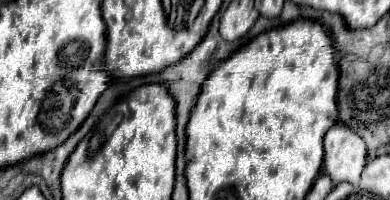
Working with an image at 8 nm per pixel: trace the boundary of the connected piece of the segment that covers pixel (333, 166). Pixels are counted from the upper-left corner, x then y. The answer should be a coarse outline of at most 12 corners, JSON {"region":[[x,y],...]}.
{"region":[[342,122],[324,138],[334,184],[360,180],[366,144]]}

